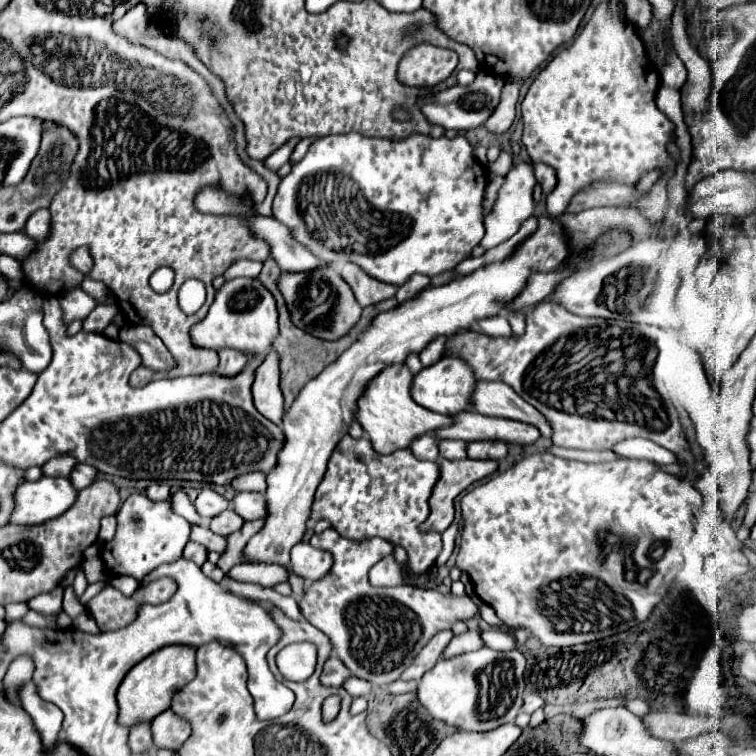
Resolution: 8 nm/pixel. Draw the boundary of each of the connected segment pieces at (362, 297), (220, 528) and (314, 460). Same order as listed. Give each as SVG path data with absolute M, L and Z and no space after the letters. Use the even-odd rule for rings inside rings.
M347 262L341 270L341 276L351 284L355 296L357 296L357 302L365 308L365 306L371 306L371 304L377 304L377 302L383 302L387 298L393 298L397 288L391 286L391 284L383 284L371 276L367 276L357 264L351 264Z
M227 508L225 512L221 512L219 516L215 516L211 520L211 530L215 534L219 534L219 536L229 536L231 532L239 530L243 526L243 522L245 520L241 516L237 516L237 512L233 512L231 508Z
M541 216L539 218L539 228L535 230L535 236L529 236L529 240L519 244L519 248L515 248L515 252L511 256L507 256L507 260L487 264L487 266L479 268L477 272L473 272L469 276L457 276L455 280L451 280L443 288L433 288L431 286L423 294L419 294L415 300L409 300L409 302L397 306L395 310L379 314L373 320L373 324L369 326L369 330L351 348L347 348L339 356L339 360L335 360L335 364L329 364L315 380L305 384L301 394L293 402L293 406L285 412L285 418L283 418L281 426L285 430L287 442L285 442L283 450L279 452L277 468L267 474L265 498L267 498L269 516L265 520L263 530L257 532L247 542L247 548L243 550L245 560L253 562L253 564L255 562L265 562L265 564L289 566L291 548L295 544L299 544L303 540L303 536L305 536L307 520L311 516L313 496L315 496L315 490L317 490L317 486L319 486L319 482L321 482L321 478L325 474L327 460L329 460L335 444L339 444L339 440L349 432L349 426L355 422L357 400L367 390L367 384L369 384L371 378L375 378L389 364L405 364L405 358L409 354L419 354L437 336L453 336L453 334L457 334L461 330L469 330L469 328L477 326L477 322L483 320L483 318L497 316L499 312L505 310L509 300L515 300L515 296L519 292L523 292L523 288L527 284L527 276L531 276L531 272L549 272L551 268L557 268L559 264L563 264L563 260L567 260L567 240L563 240L563 230L559 228L557 220L551 220L549 216Z

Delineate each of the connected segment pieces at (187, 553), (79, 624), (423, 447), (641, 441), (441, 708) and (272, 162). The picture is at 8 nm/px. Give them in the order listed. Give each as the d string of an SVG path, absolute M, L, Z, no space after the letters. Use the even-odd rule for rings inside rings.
M189 542L189 544L185 546L185 550L183 550L183 556L185 556L185 558L189 558L189 560L193 560L195 564L203 566L203 562L207 560L207 548L203 548L201 544Z
M85 610L85 612L81 612L75 620L73 620L73 626L77 628L77 630L83 630L83 632L89 632L89 634L97 634L99 632L99 628L97 628L97 624L95 624L95 620L91 618L91 614Z
M427 434L427 436L421 436L419 440L415 440L409 448L421 460L437 460L439 462L441 460L441 456L439 456L439 442L441 440L437 436Z
M629 438L619 444L615 444L613 452L625 456L625 458L645 458L655 464L673 464L677 458L671 450L647 440L647 438Z
M479 648L475 652L465 652L449 660L439 660L419 680L417 700L427 708L427 712L431 712L431 716L443 720L449 726L455 726L459 730L487 732L505 722L513 722L515 714L519 712L523 702L521 694L525 690L523 670L525 670L525 656L519 650L497 652L491 648ZM479 672L485 672L487 680L485 708L479 706L479 684L477 684Z
M301 138L289 140L289 144L283 144L283 148L277 148L277 150L265 160L265 164L267 164L271 170L279 170L279 168L289 160L289 156L293 154L293 148L299 144L299 140L301 140Z

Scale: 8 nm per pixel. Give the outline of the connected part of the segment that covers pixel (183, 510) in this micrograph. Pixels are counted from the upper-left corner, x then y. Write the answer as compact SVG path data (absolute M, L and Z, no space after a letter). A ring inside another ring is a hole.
M175 492L171 496L171 504L173 504L173 510L177 514L181 514L183 518L187 518L192 525L201 525L201 516L197 513L195 506L191 504L191 500L183 492Z

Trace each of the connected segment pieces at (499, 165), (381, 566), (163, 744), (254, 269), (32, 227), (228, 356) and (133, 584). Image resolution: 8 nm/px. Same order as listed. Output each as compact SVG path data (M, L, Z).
M501 151L499 158L497 158L497 162L490 164L488 170L492 174L501 174L501 176L505 176L505 174L511 170L511 166L513 166L513 156L511 156L509 152Z
M387 556L371 568L369 580L373 586L401 586L403 584L401 566L395 562L393 556Z
M165 710L151 722L151 732L157 748L179 752L179 748L191 736L191 724L175 716L171 710Z
M237 260L235 264L229 266L229 270L223 274L227 280L239 278L239 276L247 276L247 278L257 278L261 272L261 262L253 262L253 260Z
M37 210L27 220L25 234L29 238L33 238L35 242L43 242L43 240L49 238L49 232L51 232L51 214L49 214L49 210Z
M219 350L219 366L217 366L217 374L219 376L237 376L245 364L247 364L247 356L243 352L237 350Z
M113 576L111 578L111 584L121 590L123 596L131 596L137 588L139 588L139 582L135 578L129 578L129 576Z

